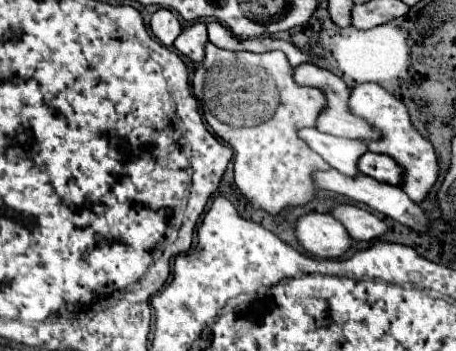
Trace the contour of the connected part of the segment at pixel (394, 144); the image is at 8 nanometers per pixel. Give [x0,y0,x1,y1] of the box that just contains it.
[349,83,439,203]

